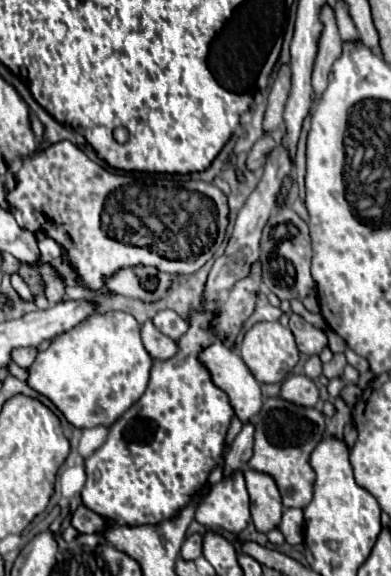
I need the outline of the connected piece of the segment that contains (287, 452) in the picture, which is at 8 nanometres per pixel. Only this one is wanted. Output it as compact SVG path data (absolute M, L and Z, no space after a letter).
M268 398L262 410L254 416L254 454L248 460L248 468L264 472L276 480L286 508L306 508L312 500L314 470L308 464L310 452L324 438L324 416L318 408L302 408L282 398Z

